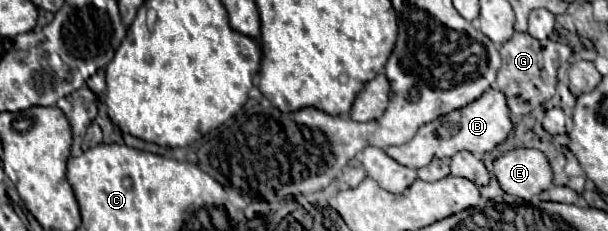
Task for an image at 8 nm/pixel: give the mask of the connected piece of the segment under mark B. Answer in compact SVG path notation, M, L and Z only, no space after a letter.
M489 87L473 103L469 103L461 109L455 109L431 123L421 125L417 135L409 143L403 143L399 147L389 147L387 155L391 155L395 161L403 163L405 167L419 169L419 167L425 167L427 163L431 163L433 157L445 159L445 157L453 157L459 151L471 151L473 155L487 153L487 151L495 149L499 143L503 143L507 139L507 135L511 133L511 129L513 129L513 125L509 119L509 107L507 107L505 93L495 87Z

